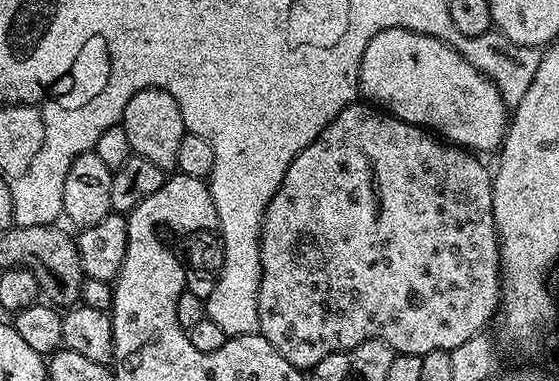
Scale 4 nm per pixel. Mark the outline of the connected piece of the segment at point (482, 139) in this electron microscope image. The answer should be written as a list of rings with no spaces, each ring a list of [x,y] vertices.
[[[401,27],[377,31],[370,45],[366,45],[360,66],[360,95],[395,119],[425,128],[439,138],[473,153],[499,152],[510,122],[510,109],[502,101],[498,89],[484,74],[474,69],[466,57],[457,53],[449,43]]]

